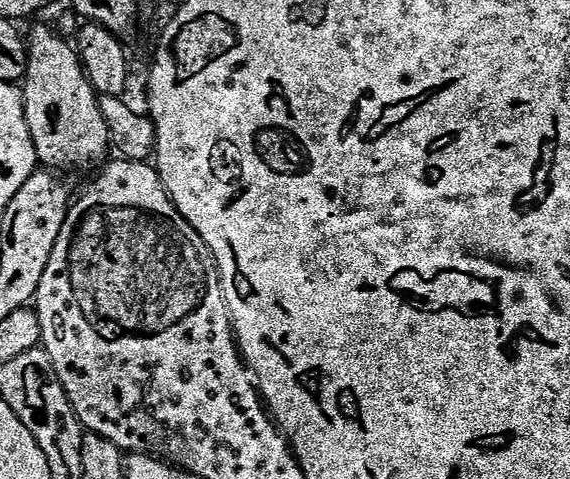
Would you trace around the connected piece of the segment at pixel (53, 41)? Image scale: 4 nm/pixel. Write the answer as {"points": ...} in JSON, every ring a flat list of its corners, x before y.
{"points":[[38,27,28,35,30,56,24,94,28,129,35,142,39,164,50,169,101,164,107,158,106,147,111,146,111,141,99,94,90,84,77,50,71,44,69,47,55,31,50,27]]}

